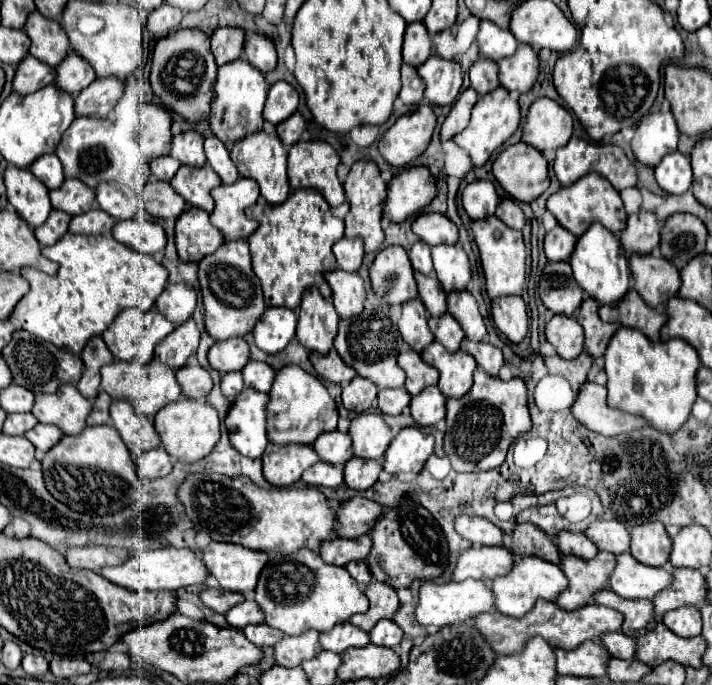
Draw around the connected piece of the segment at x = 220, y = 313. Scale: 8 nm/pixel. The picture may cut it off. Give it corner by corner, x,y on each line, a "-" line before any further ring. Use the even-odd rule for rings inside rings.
247,240
225,242
211,256
199,262
199,284
205,306
205,330
215,340
227,340
233,336
245,336
253,330
255,322
265,312
261,294
261,282
251,268
251,254

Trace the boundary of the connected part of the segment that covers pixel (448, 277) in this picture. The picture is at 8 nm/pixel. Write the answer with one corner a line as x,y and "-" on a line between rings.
439,244
431,248
433,252
433,266
437,272
437,278
445,292
453,290
465,290
471,280
471,264
465,254
465,250
455,244

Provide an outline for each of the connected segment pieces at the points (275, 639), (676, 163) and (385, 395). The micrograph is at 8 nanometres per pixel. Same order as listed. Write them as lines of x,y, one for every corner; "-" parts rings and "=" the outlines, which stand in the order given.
259,624
259,626
247,626
243,630
243,634
247,636
247,640
251,640
257,646
275,646
283,640
283,632
267,626
267,624
=
681,152
667,154
655,168
657,184
667,194
685,194
691,188
691,164
=
395,388
395,390
381,390
379,392
379,410
383,414
397,416
409,406
409,392
405,388

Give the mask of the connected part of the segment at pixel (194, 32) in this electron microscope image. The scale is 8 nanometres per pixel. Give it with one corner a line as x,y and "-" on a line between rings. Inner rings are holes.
199,28
175,30
155,44
151,62
151,88
167,108
175,110
185,120
199,122
209,118
215,76
217,64
209,50
209,36

